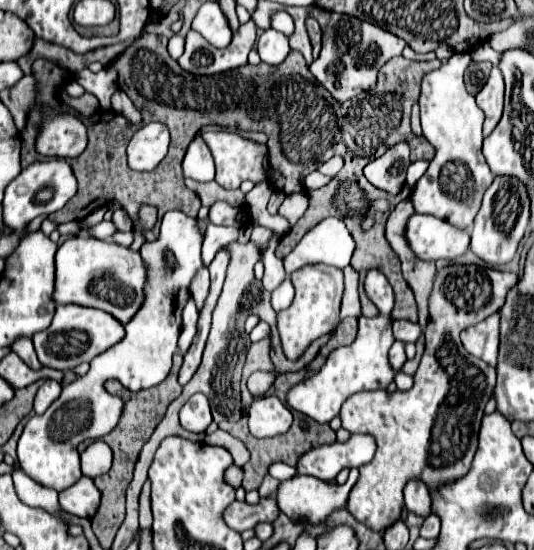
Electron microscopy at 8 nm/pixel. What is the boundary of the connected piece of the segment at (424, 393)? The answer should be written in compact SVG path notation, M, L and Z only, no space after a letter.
M445 265L437 271L435 287L429 299L429 323L425 329L425 353L421 365L415 373L415 385L409 391L395 391L389 395L387 391L361 391L351 395L341 407L343 427L351 433L369 433L377 441L377 453L371 463L359 467L359 481L353 485L347 501L347 511L371 531L385 531L395 521L401 519L403 511L403 487L411 479L423 479L429 491L435 487L443 487L443 483L451 483L451 479L461 479L467 475L473 455L477 451L477 431L481 427L483 409L491 399L495 385L495 369L469 355L461 341L459 333L487 319L491 313L499 311L505 303L507 291L515 287L517 277L513 273L483 269L475 265Z

